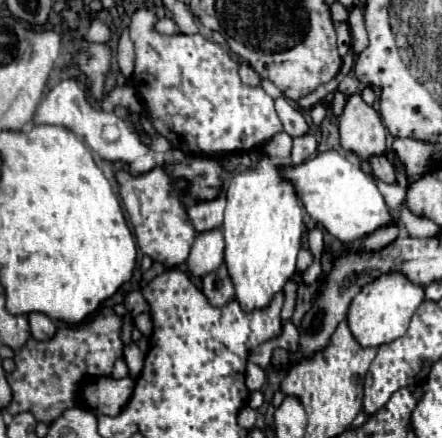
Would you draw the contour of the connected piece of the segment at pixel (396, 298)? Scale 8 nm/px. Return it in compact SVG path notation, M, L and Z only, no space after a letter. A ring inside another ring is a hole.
M383 274L383 278L375 278L375 282L369 282L363 286L363 290L353 298L347 320L349 328L355 336L355 340L361 346L381 346L387 342L393 342L395 338L403 336L407 332L409 320L419 308L419 304L425 300L423 298L423 286L413 284L407 280L405 274Z

